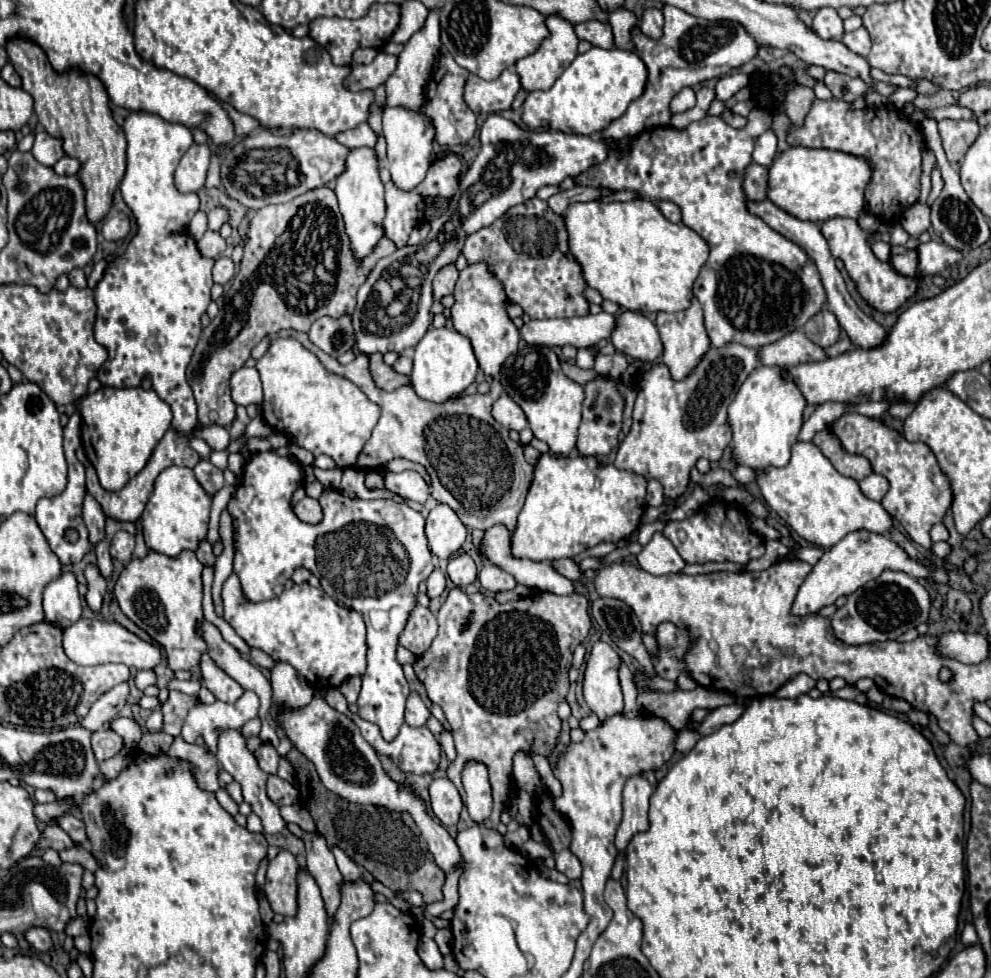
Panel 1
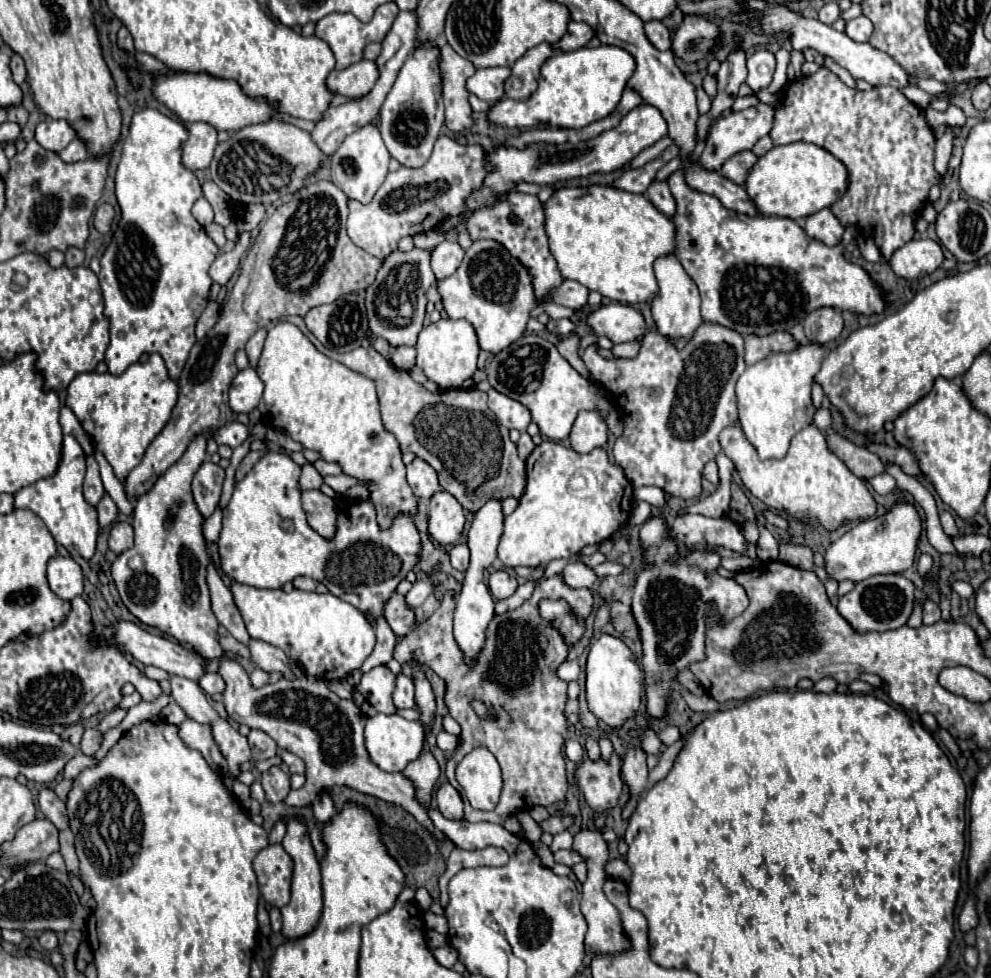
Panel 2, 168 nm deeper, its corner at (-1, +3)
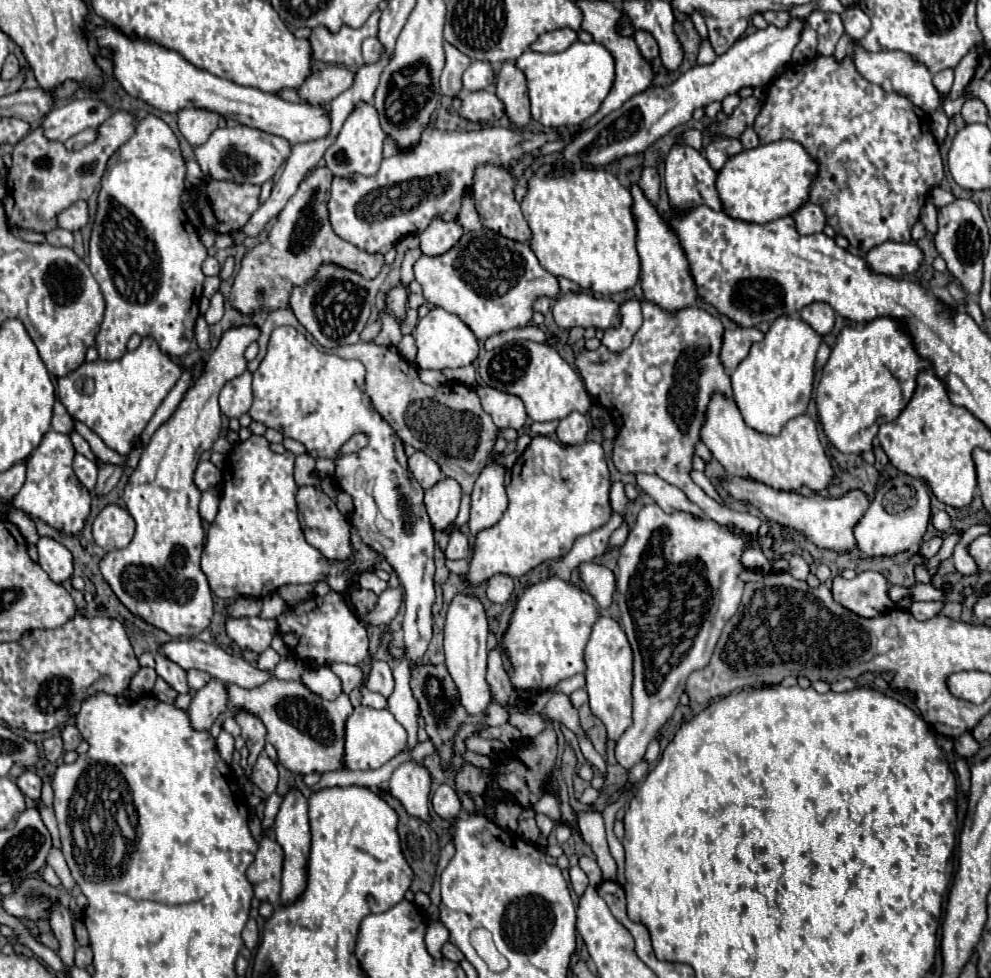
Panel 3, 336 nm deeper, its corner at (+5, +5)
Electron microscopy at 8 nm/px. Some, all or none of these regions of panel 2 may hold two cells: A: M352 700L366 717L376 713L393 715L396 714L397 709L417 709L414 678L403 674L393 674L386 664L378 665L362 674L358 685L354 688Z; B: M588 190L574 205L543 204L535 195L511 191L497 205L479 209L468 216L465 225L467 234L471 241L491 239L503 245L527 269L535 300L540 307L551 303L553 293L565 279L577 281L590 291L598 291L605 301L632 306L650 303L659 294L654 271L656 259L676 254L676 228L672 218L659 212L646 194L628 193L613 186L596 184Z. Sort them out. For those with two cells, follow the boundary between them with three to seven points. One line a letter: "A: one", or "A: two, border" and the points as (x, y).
A: two, border (396, 674), (391, 699), (397, 708)
B: two, border (544, 204), (543, 228), (546, 231), (548, 246), (559, 272), (565, 278)

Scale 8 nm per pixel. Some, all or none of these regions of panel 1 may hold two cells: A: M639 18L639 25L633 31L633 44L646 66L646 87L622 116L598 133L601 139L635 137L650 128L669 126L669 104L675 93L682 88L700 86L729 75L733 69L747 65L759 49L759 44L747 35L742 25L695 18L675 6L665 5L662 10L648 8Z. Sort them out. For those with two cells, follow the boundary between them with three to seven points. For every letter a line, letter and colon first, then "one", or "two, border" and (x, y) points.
A: two, border (661, 10), (664, 22), (662, 35), (658, 39), (647, 37), (638, 26)

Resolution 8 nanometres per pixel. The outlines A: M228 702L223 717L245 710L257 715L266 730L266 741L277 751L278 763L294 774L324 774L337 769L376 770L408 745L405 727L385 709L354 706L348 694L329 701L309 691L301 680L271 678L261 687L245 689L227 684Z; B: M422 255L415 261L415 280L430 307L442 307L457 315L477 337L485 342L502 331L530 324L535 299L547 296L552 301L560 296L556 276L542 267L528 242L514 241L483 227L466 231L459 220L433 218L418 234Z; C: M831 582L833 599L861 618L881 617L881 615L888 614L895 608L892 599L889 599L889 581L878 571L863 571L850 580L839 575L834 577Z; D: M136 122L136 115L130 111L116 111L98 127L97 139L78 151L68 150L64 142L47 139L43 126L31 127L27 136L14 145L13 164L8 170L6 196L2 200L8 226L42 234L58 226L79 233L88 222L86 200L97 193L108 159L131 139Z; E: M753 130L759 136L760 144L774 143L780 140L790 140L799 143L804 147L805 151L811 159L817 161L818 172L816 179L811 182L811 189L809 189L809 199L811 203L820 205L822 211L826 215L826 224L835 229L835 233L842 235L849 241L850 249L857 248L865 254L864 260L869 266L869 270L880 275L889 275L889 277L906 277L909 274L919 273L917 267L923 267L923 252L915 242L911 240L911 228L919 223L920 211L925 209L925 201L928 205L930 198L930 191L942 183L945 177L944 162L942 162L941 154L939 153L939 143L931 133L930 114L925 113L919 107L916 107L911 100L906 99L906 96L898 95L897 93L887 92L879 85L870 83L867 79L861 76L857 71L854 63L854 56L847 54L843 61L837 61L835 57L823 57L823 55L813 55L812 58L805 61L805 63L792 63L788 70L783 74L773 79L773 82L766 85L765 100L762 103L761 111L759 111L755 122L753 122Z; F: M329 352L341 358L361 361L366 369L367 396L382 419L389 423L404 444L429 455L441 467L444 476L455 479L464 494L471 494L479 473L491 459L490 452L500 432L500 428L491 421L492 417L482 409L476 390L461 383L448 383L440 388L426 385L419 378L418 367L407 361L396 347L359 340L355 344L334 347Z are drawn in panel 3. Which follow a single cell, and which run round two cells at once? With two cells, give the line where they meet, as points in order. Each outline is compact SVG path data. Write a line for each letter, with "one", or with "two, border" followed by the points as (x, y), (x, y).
A: two, border (354, 706), (344, 721), (342, 755), (342, 765), (344, 767)
B: two, border (464, 232), (443, 254), (422, 254)
C: one
D: two, border (85, 200), (77, 200), (65, 207), (55, 217), (57, 225)
E: two, border (911, 242), (887, 240), (873, 246), (866, 254)
F: one

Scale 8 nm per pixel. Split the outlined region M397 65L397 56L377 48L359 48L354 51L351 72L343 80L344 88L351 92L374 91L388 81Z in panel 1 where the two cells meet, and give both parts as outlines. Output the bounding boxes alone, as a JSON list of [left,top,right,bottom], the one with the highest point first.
[[353,48,379,64],[343,50,397,92]]

